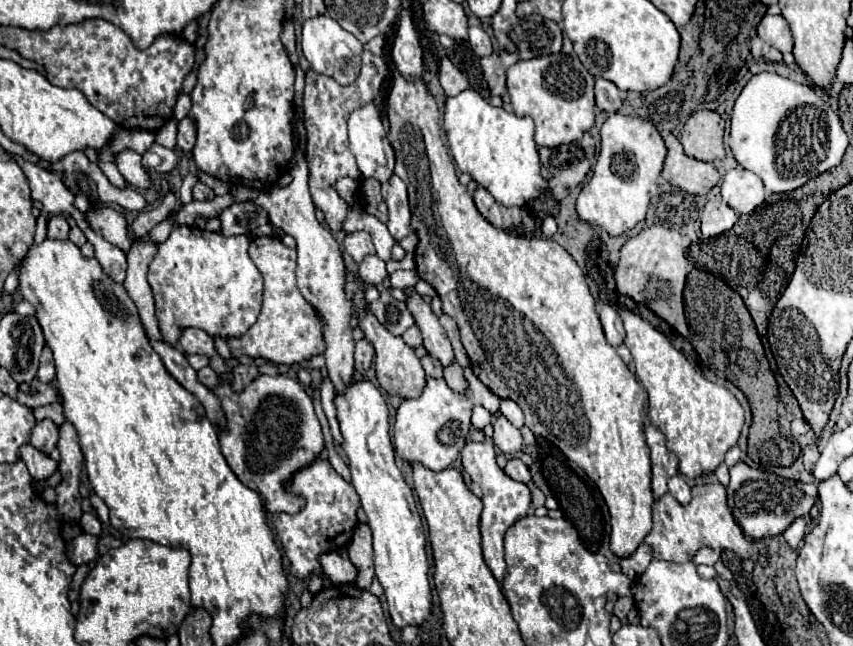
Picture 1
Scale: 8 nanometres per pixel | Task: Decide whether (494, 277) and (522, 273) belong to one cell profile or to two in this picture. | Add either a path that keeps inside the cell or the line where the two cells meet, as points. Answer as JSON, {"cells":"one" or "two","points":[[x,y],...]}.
{"cells":"one","points":[[496,286]]}

